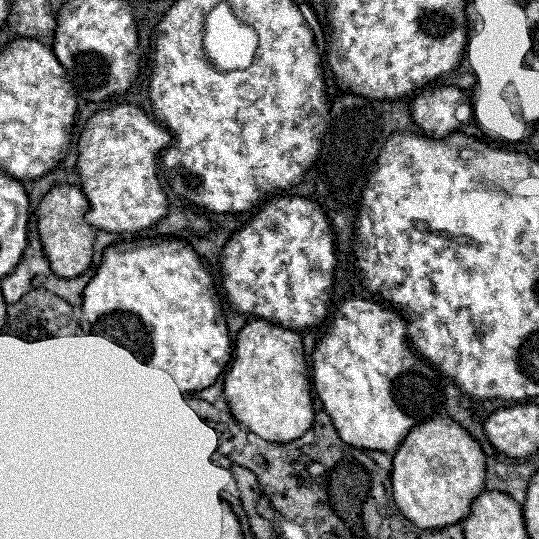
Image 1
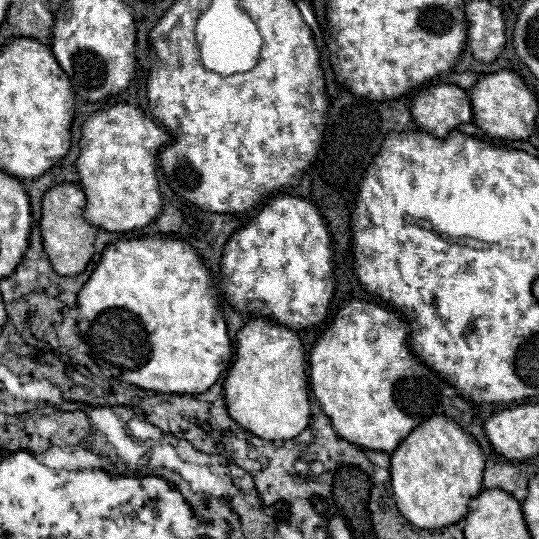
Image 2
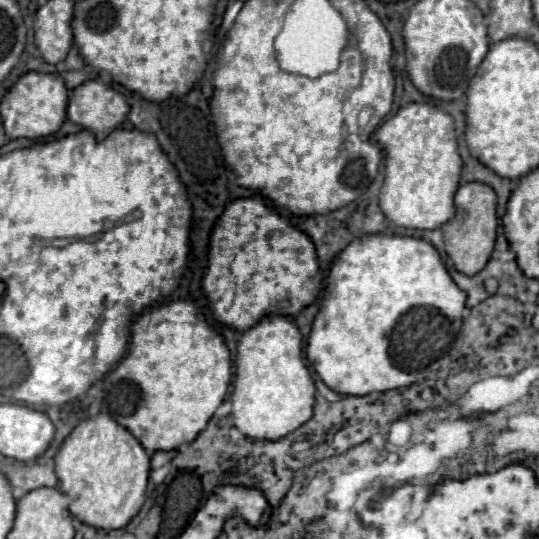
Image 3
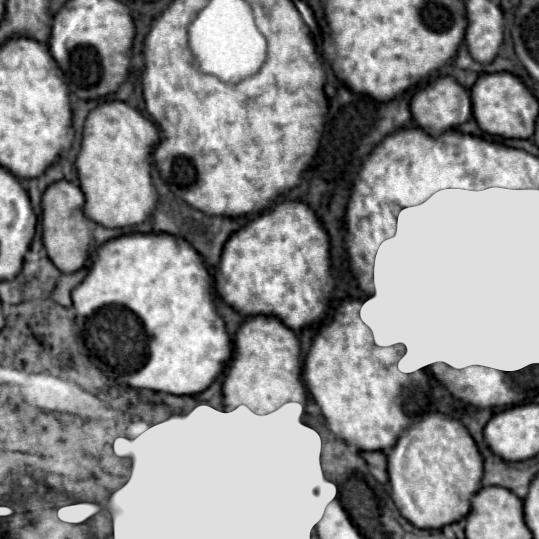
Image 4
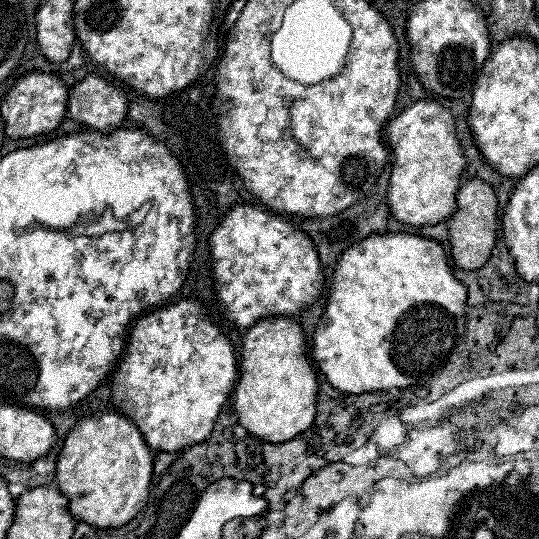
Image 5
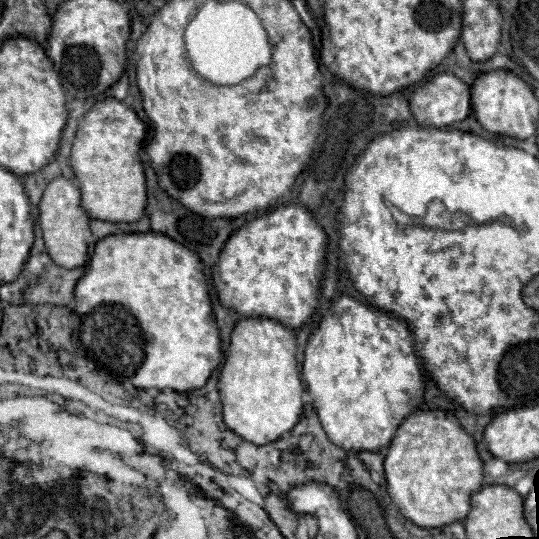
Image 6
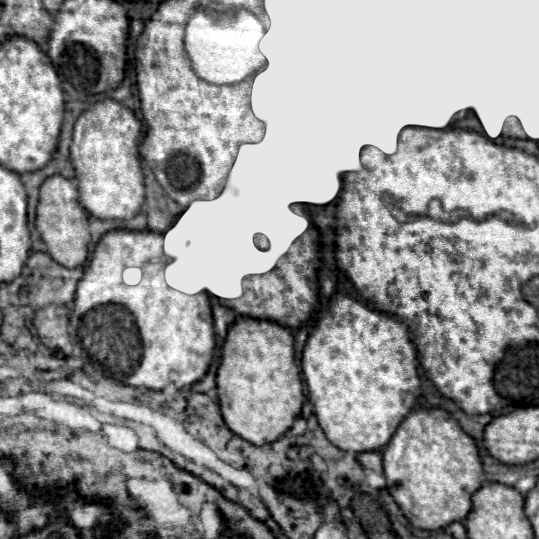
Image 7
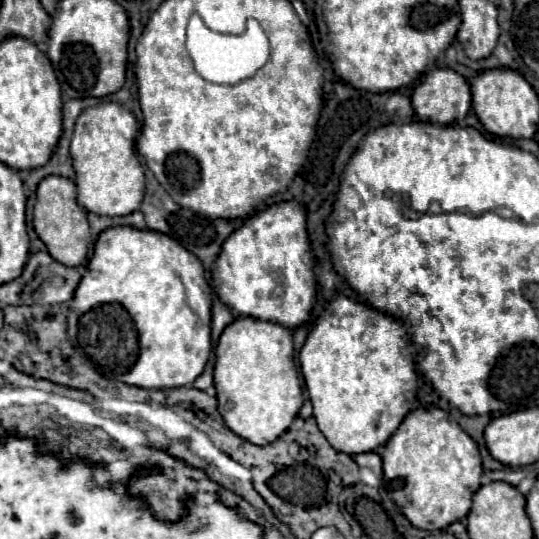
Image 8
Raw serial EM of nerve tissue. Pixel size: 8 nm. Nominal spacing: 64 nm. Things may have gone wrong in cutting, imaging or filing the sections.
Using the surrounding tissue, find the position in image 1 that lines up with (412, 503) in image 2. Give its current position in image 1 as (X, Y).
(412, 503)

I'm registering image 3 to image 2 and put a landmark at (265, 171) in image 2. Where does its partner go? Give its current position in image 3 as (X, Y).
(273, 171)

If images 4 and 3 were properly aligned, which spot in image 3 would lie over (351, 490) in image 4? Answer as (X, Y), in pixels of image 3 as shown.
(187, 490)

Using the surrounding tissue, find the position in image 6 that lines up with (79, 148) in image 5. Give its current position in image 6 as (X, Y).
(459, 148)

